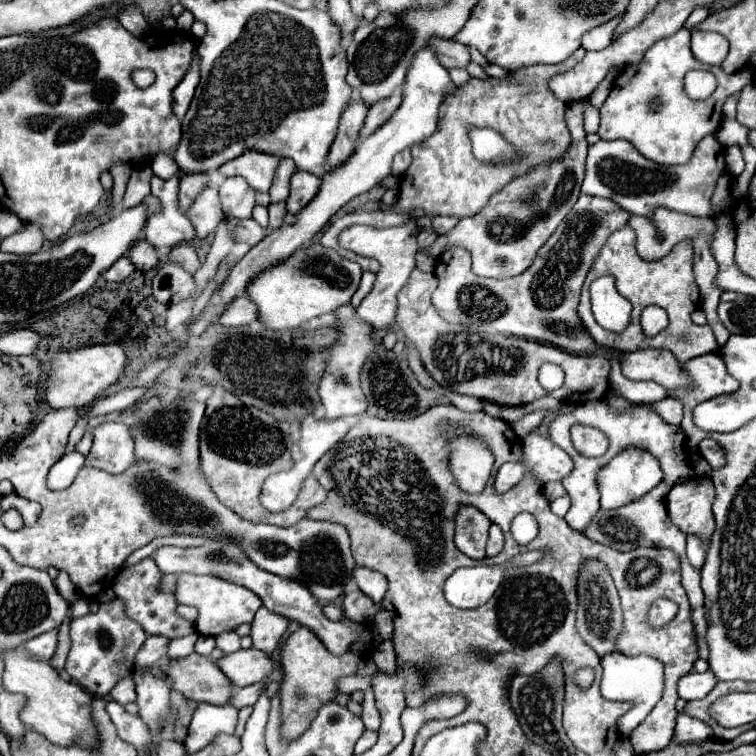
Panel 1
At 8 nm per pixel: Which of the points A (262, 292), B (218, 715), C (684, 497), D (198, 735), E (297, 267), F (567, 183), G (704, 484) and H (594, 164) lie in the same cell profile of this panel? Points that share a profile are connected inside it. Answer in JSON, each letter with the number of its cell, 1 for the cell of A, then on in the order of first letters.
{"A":1,"B":2,"C":3,"D":2,"E":1,"F":4,"G":3,"H":5}

